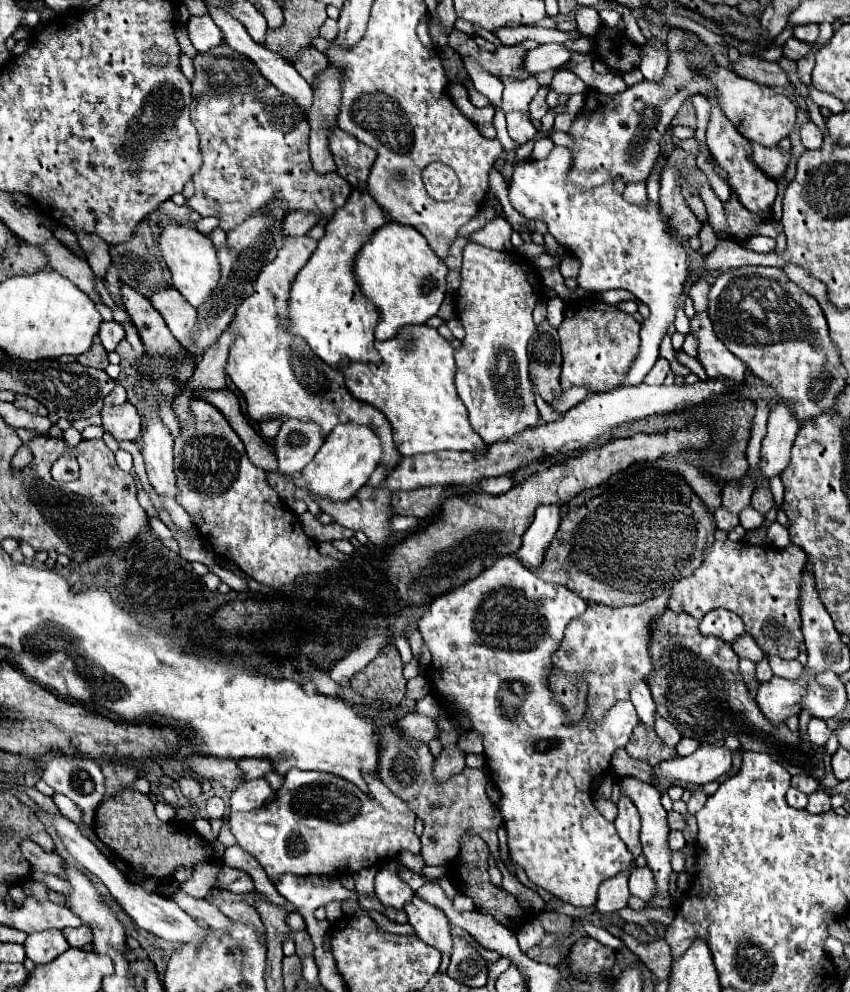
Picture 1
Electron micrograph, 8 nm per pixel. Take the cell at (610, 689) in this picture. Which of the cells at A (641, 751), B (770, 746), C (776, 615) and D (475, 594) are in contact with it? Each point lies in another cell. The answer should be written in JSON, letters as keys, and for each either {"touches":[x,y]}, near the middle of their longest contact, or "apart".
{"A":"apart","B":{"touches":[649,643]},"C":{"touches":[668,598]},"D":{"touches":[564,632]}}

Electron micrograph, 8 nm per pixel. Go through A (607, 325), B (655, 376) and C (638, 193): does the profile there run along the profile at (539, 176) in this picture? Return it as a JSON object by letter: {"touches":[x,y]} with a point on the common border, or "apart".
{"A":{"touches":[634,356]},"B":{"touches":[650,370]},"C":{"touches":[633,203]}}

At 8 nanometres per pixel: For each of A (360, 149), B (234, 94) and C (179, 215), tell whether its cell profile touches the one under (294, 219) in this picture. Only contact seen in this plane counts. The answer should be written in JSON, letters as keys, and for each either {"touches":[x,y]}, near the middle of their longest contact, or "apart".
{"A":"apart","B":{"touches":[307,211]},"C":"apart"}

